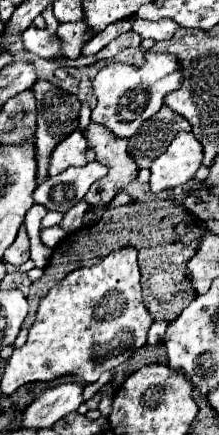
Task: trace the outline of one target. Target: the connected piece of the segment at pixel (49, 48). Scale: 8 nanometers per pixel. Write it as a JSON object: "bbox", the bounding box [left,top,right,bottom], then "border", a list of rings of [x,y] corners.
{"bbox":[22,25,62,59],"border":[[[30,25],[30,29],[22,31],[22,43],[24,43],[26,51],[30,51],[38,57],[44,57],[44,59],[62,57],[58,37],[50,35],[46,29],[38,29],[36,25]]]}

